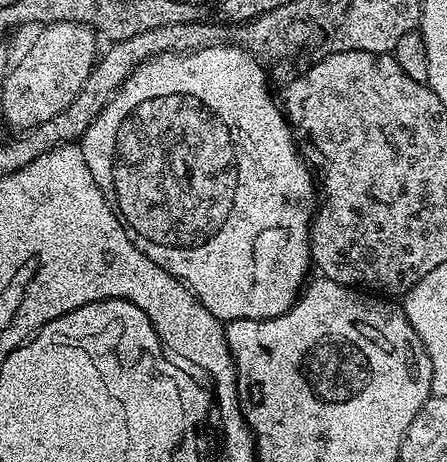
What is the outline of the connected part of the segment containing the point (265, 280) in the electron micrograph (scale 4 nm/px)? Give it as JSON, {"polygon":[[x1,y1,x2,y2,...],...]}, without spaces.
{"polygon":[[233,42,212,43,209,48,198,49,183,54,171,51,151,56,148,60,142,61,137,65,133,72,126,77,124,84,113,94,112,99,105,108,97,114,97,117,94,118,92,124,82,137,86,166,90,166,90,174,94,174,94,182,98,182,102,194,108,200,108,205,116,211,116,217,120,219,122,226,128,231,130,242,134,242,134,246,138,246,138,250,142,250,142,254,146,254,146,258,150,258,150,262,162,266,162,270,166,270,171,276,176,276,181,282,187,284,190,291,202,302,202,306,206,306,206,310,210,310,210,314,214,314,222,322,231,322,234,320,269,320,275,316,280,316,287,308,291,308,296,303,302,289,305,287,306,281,309,279,310,233,312,230,312,217,318,207,318,184,314,179,313,169,310,167,308,161,304,159,301,149,293,137,292,126,288,123,288,117,285,116,283,107,278,103,277,97,276,100,272,97,272,92,268,89,268,76,264,73,264,69,266,69,265,65,260,60,256,59,247,49]]}

